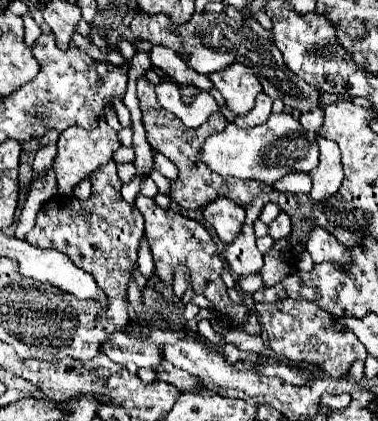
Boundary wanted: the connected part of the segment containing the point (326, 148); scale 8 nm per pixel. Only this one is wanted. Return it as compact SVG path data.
M317 135L319 147L319 165L309 171L311 175L311 197L313 201L325 201L327 197L333 195L341 187L343 181L343 165L341 165L341 155L337 144L327 138Z

